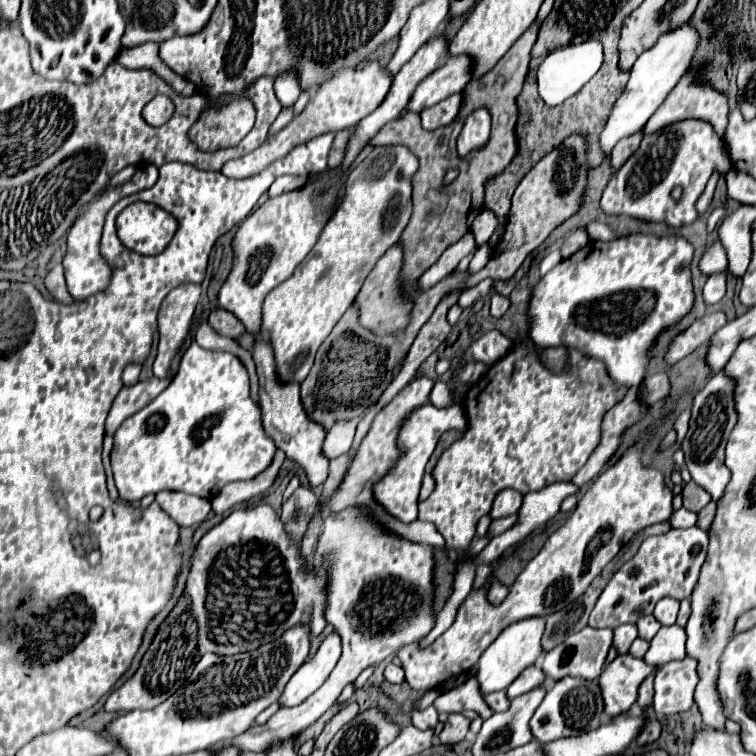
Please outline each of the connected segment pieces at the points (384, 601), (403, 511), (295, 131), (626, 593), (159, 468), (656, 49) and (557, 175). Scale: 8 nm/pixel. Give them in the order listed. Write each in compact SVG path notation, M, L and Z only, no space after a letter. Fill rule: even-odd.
M356 505L356 509L344 509L344 513L332 513L324 519L324 531L318 539L318 547L314 553L314 567L326 569L326 621L334 625L334 629L342 637L342 657L326 683L310 695L304 703L296 707L282 707L278 709L264 725L254 725L236 739L216 743L212 745L212 751L216 753L224 745L238 745L242 751L264 751L270 745L292 737L300 733L302 729L316 723L338 699L342 689L354 681L368 665L378 665L404 645L422 639L428 635L428 631L434 627L434 617L430 613L434 589L432 589L432 569L434 569L434 557L432 549L426 545L416 545L392 531L388 531L372 513L370 509Z
M432 403L422 405L420 409L416 409L414 413L410 413L410 417L404 421L402 431L400 431L400 449L404 451L404 455L400 457L398 465L392 469L392 473L388 473L386 477L382 477L376 487L374 487L374 497L378 503L382 503L386 507L388 513L392 513L394 517L406 521L414 521L418 517L418 495L420 495L420 481L424 477L424 467L436 447L438 437L448 431L448 429L460 429L464 431L468 427L466 421L466 413L464 407L446 407L446 409L436 409Z
M376 59L370 61L364 69L342 69L336 77L324 81L324 85L320 85L320 89L316 89L316 93L310 99L310 103L306 105L306 109L298 117L294 117L280 133L276 133L274 137L268 137L252 153L224 163L222 175L234 177L234 179L252 177L274 163L276 159L288 155L302 141L314 139L324 133L338 133L340 129L348 129L348 127L356 125L360 119L370 115L382 103L382 99L386 97L386 93L390 89L390 83L392 83L392 77L378 65Z
M696 525L688 529L670 529L664 535L648 537L640 545L638 553L608 581L590 613L588 625L594 629L616 629L618 625L636 623L642 615L652 613L660 597L674 597L678 601L690 597L706 557L706 547L708 533Z
M192 343L182 355L178 375L170 381L170 385L144 409L128 417L114 433L112 471L120 499L124 501L140 501L144 495L158 493L162 489L212 499L226 483L256 477L268 467L274 451L274 441L262 429L260 409L250 399L248 373L240 359L232 353L206 351Z
M682 25L682 27L672 29L670 33L662 35L652 49L644 51L636 59L636 63L630 71L628 85L626 85L624 93L618 97L618 101L614 103L614 107L606 119L606 125L600 133L600 149L602 149L604 157L610 157L614 145L620 139L640 131L646 125L646 121L652 117L652 113L662 105L662 101L668 97L668 93L676 87L676 83L686 73L686 69L694 57L698 39L700 39L700 33L694 27Z
M572 135L564 141L564 145L556 147L552 153L548 153L546 157L542 157L528 173L526 177L520 181L518 189L514 191L512 197L512 209L508 215L508 223L506 223L506 233L500 239L500 243L494 247L494 255L488 261L488 265L478 271L472 279L474 283L480 283L486 277L492 279L510 279L518 267L524 263L524 259L542 245L542 241L560 225L564 223L568 217L572 217L578 207L580 207L580 199L586 187L586 153L584 153L584 139L580 135ZM500 265L500 273L496 271L496 275L492 269L498 269Z

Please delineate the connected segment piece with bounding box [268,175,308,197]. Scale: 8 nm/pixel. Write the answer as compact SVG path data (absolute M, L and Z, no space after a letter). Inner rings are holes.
M282 175L282 177L278 177L272 185L270 185L270 189L268 189L268 195L270 197L276 197L276 195L280 195L280 193L286 193L286 191L290 191L290 189L300 189L300 187L304 187L306 185L306 177L294 177L294 175Z

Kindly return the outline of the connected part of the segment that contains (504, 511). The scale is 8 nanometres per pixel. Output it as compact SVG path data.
M504 489L496 495L496 501L492 503L492 509L490 509L490 517L500 519L508 515L516 515L520 509L520 503L522 499L520 499L520 493L516 493L516 489Z

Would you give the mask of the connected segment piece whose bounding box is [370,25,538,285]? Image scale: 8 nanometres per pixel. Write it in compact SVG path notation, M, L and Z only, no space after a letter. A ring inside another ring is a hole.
M530 25L530 29L512 45L512 49L496 63L496 67L486 73L478 81L470 81L470 85L462 91L462 103L458 117L446 125L438 127L432 133L426 133L420 123L416 113L408 113L404 117L398 117L396 121L390 121L380 129L380 133L370 141L372 145L406 145L412 153L418 155L420 159L420 169L412 177L412 199L414 199L414 211L408 227L402 233L402 245L404 245L404 269L402 277L408 285L412 285L436 259L444 253L448 245L458 241L466 231L470 231L470 225L474 217L478 215L482 201L484 201L484 183L490 175L500 173L514 157L516 153L516 137L514 137L514 125L518 119L518 107L516 107L516 97L522 89L524 77L528 73L528 63L530 63L530 49L536 41L538 27ZM486 107L490 109L492 115L492 133L488 139L488 145L484 149L476 149L472 157L456 157L456 137L460 133L460 121L468 117L474 109ZM444 137L444 145L438 147L438 139ZM448 169L458 169L460 175L452 185L444 185L444 173Z

